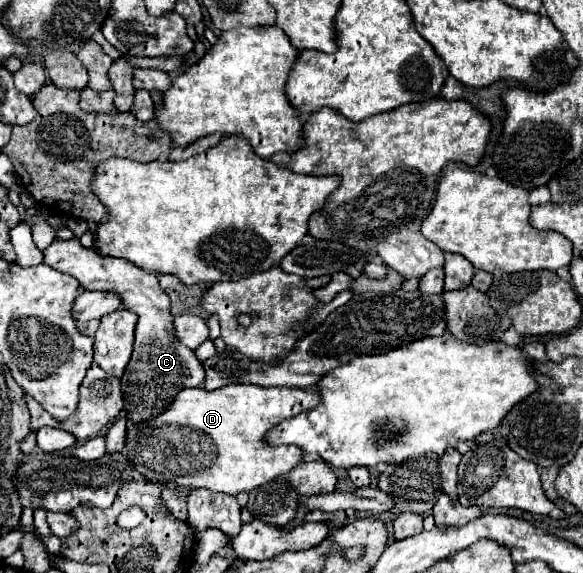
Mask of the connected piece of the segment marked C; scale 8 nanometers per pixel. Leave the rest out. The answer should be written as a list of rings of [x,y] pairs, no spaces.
[[[78,238],[54,240],[44,250],[44,264],[56,268],[58,272],[74,276],[84,290],[118,294],[122,300],[122,306],[138,314],[134,352],[122,376],[124,410],[134,424],[140,424],[148,418],[158,416],[158,412],[164,412],[172,404],[174,394],[178,394],[180,390],[202,384],[204,368],[190,348],[186,348],[184,344],[178,344],[174,336],[172,316],[170,316],[170,298],[158,286],[158,280],[154,274],[144,272],[142,268],[136,268],[128,260],[100,256],[94,248],[84,248]]]

